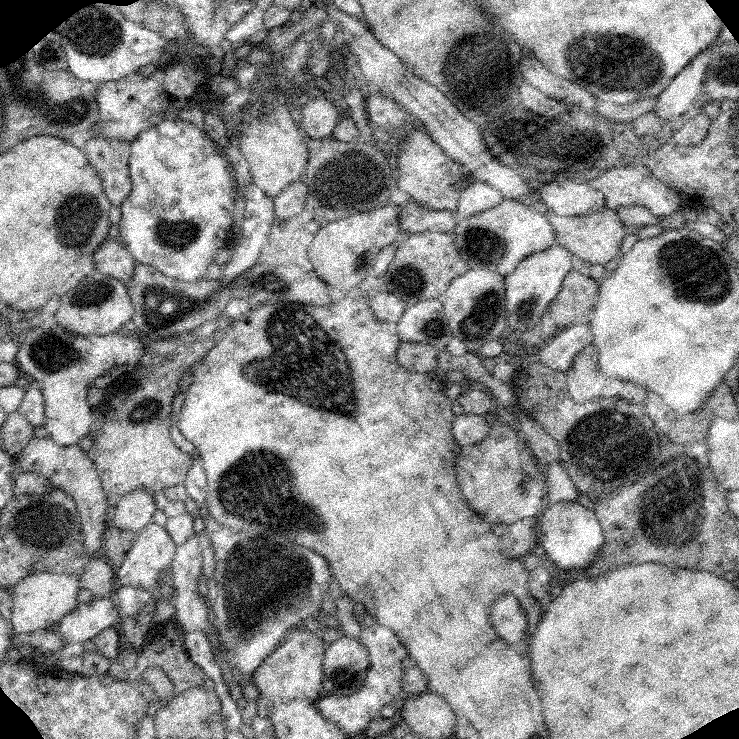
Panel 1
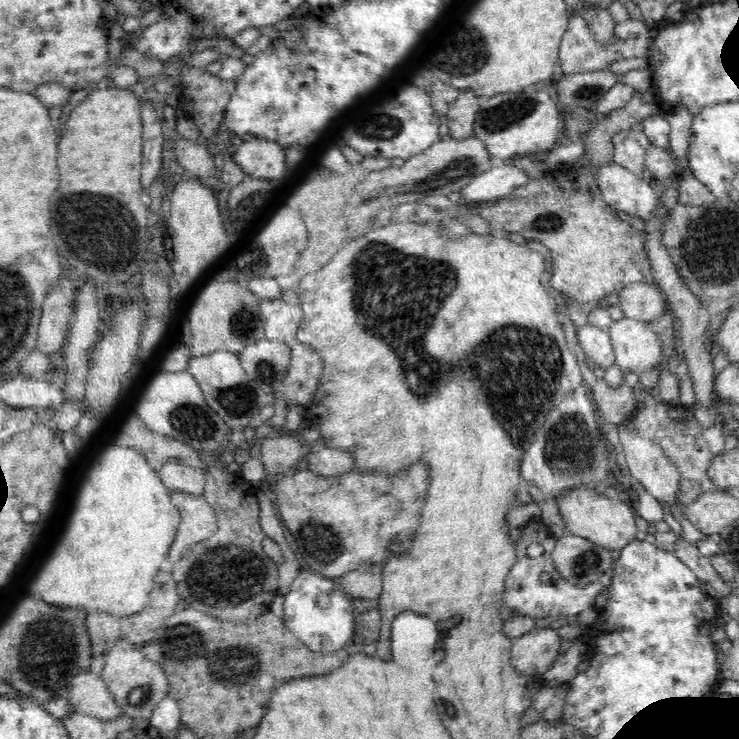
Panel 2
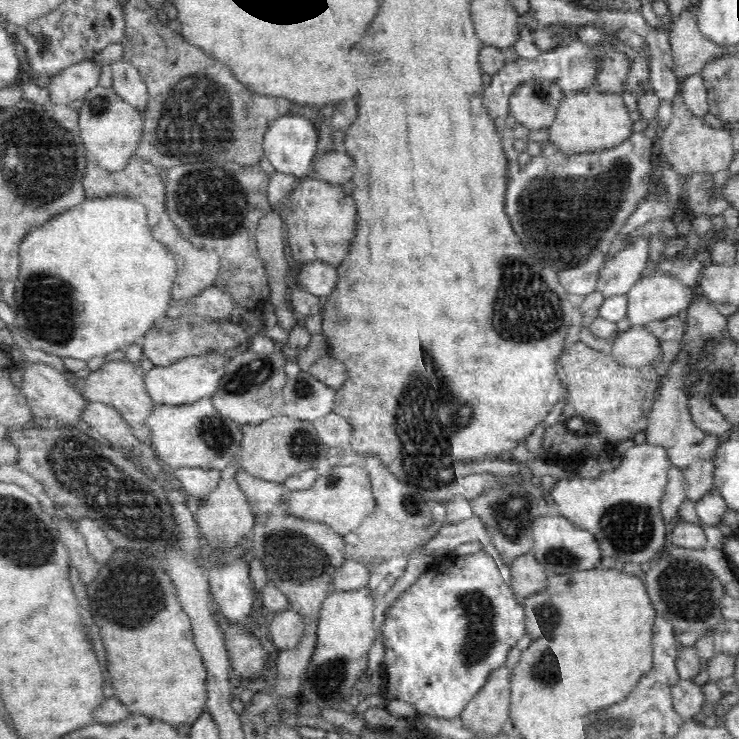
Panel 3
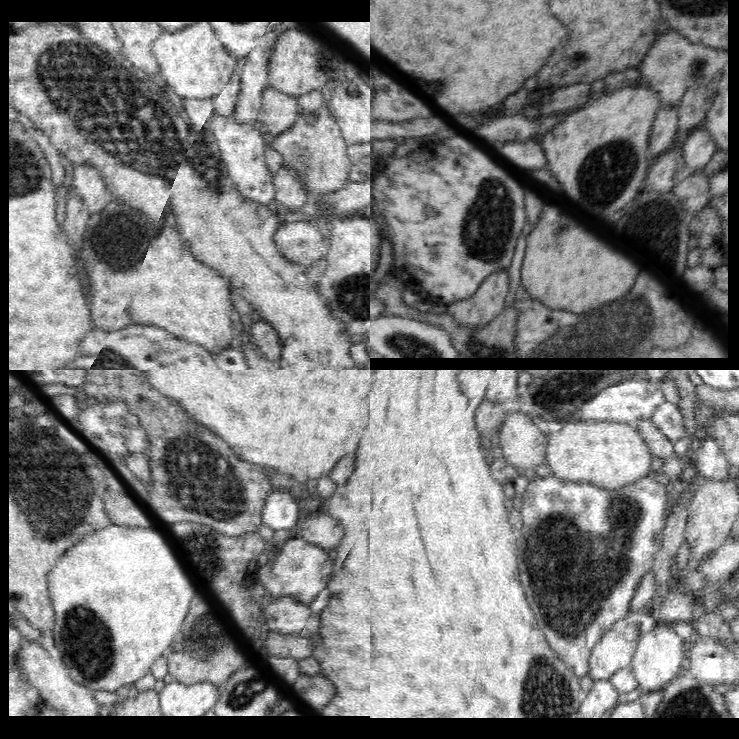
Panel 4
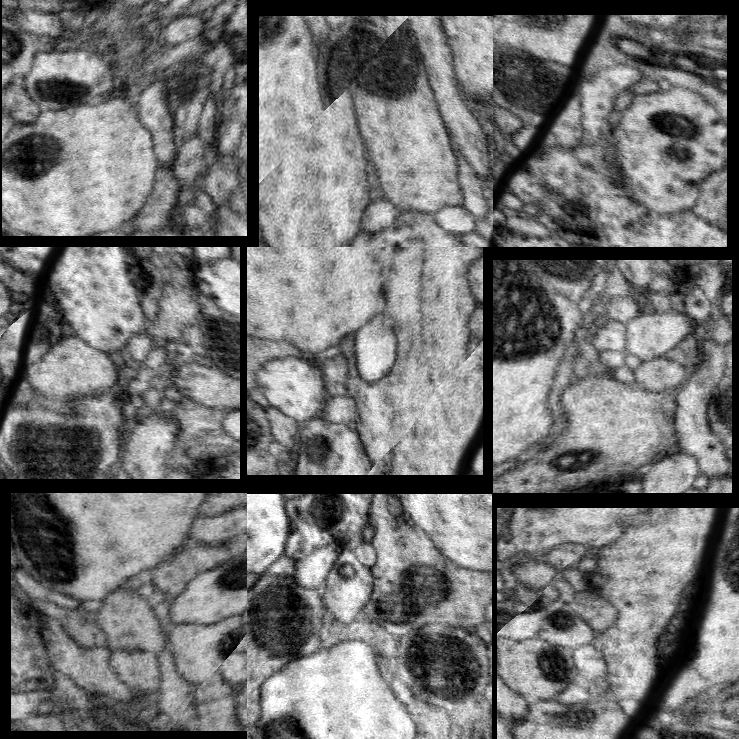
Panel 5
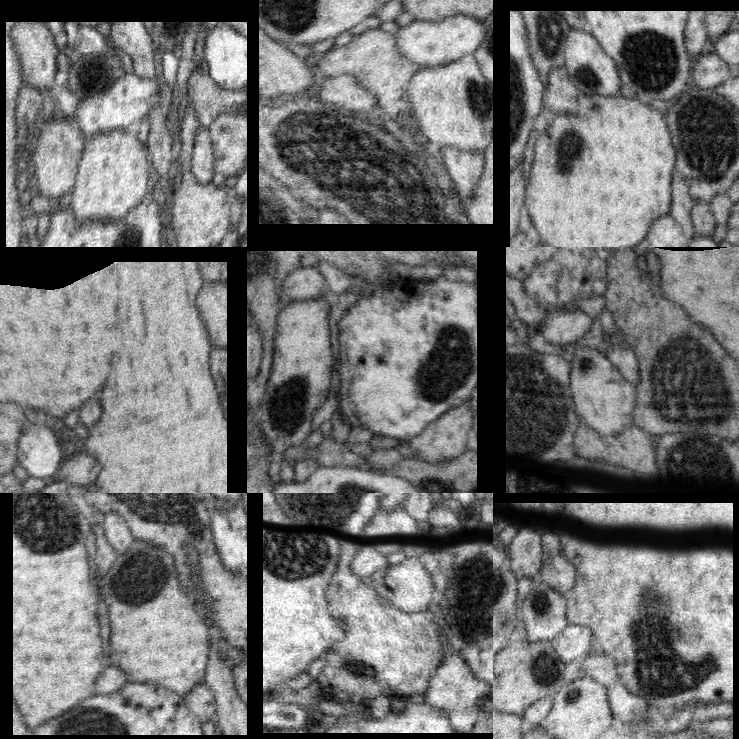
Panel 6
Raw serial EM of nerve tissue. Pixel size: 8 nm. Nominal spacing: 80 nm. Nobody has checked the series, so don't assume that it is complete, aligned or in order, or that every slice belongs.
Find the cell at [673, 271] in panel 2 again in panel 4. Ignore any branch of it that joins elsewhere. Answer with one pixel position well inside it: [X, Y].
[672, 64]

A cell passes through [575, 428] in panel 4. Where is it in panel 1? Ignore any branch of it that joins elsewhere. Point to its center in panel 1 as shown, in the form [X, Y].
[292, 669]

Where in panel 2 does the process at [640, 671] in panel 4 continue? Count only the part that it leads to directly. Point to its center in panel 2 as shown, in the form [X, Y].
[634, 345]

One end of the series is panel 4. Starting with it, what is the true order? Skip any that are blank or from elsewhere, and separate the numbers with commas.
4, 6, 3, 1, 5, 2

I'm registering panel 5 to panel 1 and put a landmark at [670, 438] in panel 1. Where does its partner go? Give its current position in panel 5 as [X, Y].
[393, 636]

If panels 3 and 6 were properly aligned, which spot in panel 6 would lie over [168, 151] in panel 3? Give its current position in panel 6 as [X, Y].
[655, 417]

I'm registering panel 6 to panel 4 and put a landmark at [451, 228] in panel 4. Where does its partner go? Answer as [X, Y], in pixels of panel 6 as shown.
[405, 367]

